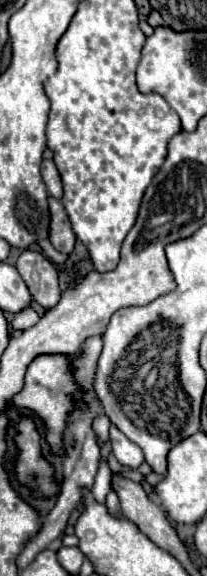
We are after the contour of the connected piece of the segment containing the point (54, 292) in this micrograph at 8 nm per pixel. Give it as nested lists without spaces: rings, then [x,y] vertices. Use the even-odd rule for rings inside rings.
[[[23,250],[17,260],[17,270],[29,286],[33,298],[43,308],[53,308],[61,298],[61,288],[57,280],[55,264],[37,250]]]

